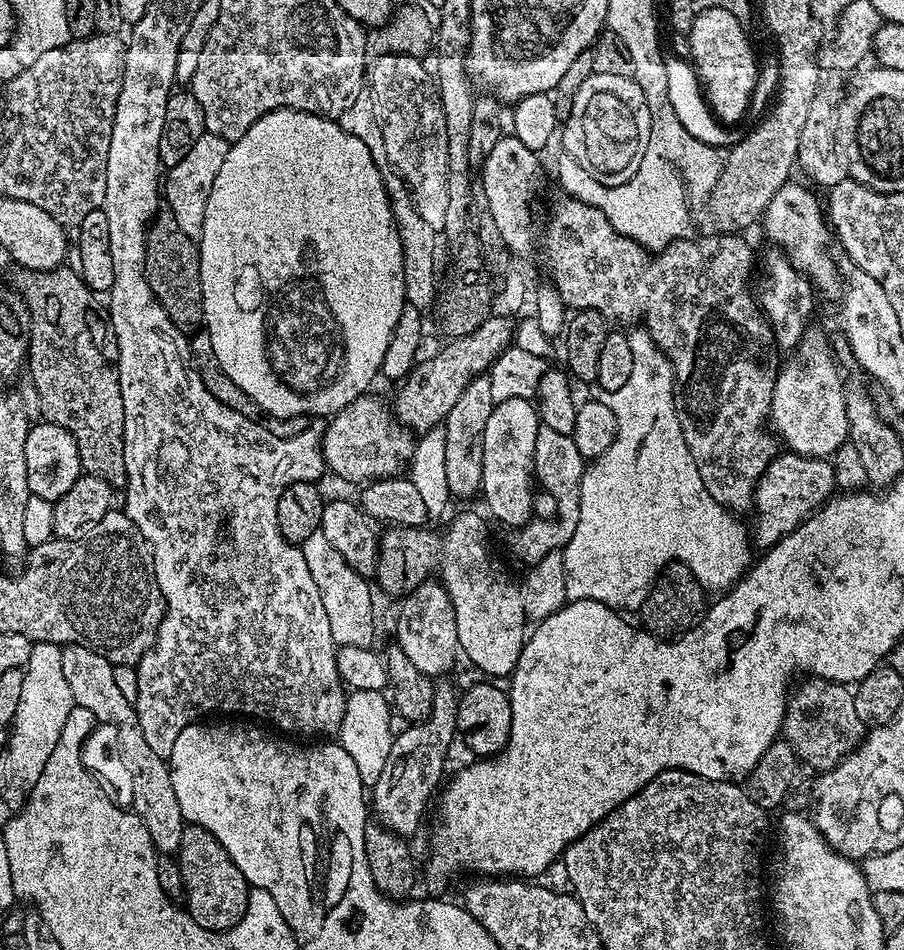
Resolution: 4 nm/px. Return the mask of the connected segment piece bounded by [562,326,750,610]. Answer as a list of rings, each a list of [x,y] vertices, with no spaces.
[[[643,326],[633,327],[627,333],[627,338],[630,342],[630,351],[634,357],[634,367],[632,367],[630,379],[626,381],[626,386],[609,392],[603,397],[604,404],[610,406],[610,410],[614,410],[614,418],[618,418],[618,434],[616,435],[616,440],[610,446],[610,450],[606,450],[606,454],[597,456],[595,460],[591,461],[590,467],[582,474],[578,526],[574,526],[574,534],[570,538],[570,542],[564,545],[562,549],[564,565],[566,566],[566,594],[568,595],[568,600],[593,600],[594,602],[602,602],[607,608],[617,610],[625,610],[624,608],[639,609],[649,592],[652,591],[657,576],[673,562],[685,564],[694,574],[694,578],[698,578],[700,585],[709,593],[723,594],[744,575],[749,567],[749,533],[748,536],[744,533],[743,526],[732,517],[735,515],[729,509],[723,508],[718,501],[710,498],[710,490],[706,490],[706,482],[702,482],[702,474],[698,474],[698,466],[694,466],[694,458],[690,454],[690,446],[686,446],[686,438],[682,434],[681,415],[676,411],[676,379],[674,378],[672,363],[668,361],[664,351],[656,345],[647,328]]]

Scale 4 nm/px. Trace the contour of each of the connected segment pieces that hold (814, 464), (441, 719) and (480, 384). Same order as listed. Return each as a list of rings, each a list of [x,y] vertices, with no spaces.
[[[785,451],[783,454],[777,455],[776,459],[772,461],[772,465],[768,467],[768,471],[760,477],[759,482],[756,484],[756,494],[754,497],[754,513],[756,512],[756,536],[754,532],[755,543],[757,540],[757,542],[760,544],[766,542],[764,545],[771,546],[773,544],[776,544],[777,541],[780,540],[781,536],[789,536],[789,534],[792,533],[793,530],[795,530],[797,526],[801,524],[804,520],[807,520],[808,517],[816,511],[816,509],[821,508],[825,502],[831,500],[834,493],[837,491],[837,488],[838,477],[836,474],[836,469],[833,465],[833,461],[831,459],[821,458],[818,456],[799,456],[797,452],[790,451]]]
[[[448,678],[437,679],[435,685],[434,706],[430,706],[430,714],[420,723],[408,724],[393,735],[390,758],[386,758],[382,774],[378,774],[378,782],[370,786],[370,808],[375,819],[405,838],[412,838],[419,830],[428,803],[431,800],[433,803],[445,779],[444,763],[448,760],[452,739],[455,741],[458,736],[456,723],[460,692]]]
[[[487,375],[475,376],[462,390],[458,402],[450,409],[450,414],[443,420],[446,432],[446,482],[453,497],[472,496],[481,491],[483,435],[486,420],[495,407],[496,401],[490,394],[490,382]]]

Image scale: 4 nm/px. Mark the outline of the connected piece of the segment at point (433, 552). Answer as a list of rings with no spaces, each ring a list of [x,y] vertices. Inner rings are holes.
[[[460,512],[445,530],[444,537],[426,529],[424,526],[389,527],[389,532],[379,537],[374,580],[380,583],[382,591],[403,598],[425,583],[431,577],[428,575],[440,564],[438,580],[454,606],[460,652],[468,655],[469,662],[478,671],[488,675],[485,677],[511,677],[526,639],[522,594],[520,584],[512,581],[511,574],[492,557],[488,549],[488,528],[483,518],[476,512]]]

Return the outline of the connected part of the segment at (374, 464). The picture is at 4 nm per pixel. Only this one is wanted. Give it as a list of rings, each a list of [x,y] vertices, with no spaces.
[[[372,394],[358,397],[353,404],[327,421],[322,441],[327,469],[357,486],[401,475],[412,463],[414,440],[408,434],[392,436],[392,424],[394,412],[389,405],[387,408]]]

